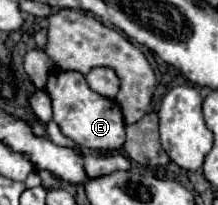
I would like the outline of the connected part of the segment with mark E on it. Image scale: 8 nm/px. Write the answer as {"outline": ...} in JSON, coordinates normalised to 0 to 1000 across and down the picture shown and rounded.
{"outline":[[[243,346],[206,444],[243,493],[243,590],[298,668],[326,668],[372,727],[546,727],[573,698],[564,561],[528,493],[427,454],[372,356]]]}

